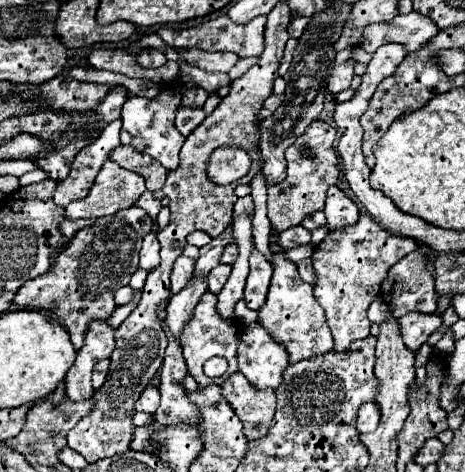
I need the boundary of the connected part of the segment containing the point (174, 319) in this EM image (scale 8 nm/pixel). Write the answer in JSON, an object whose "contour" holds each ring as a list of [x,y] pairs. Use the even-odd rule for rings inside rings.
{"contour":[[[192,280],[192,282],[188,282],[188,286],[182,292],[178,292],[170,298],[170,302],[166,306],[166,326],[176,340],[180,340],[182,328],[194,316],[194,308],[196,308],[200,296],[206,292],[206,288],[208,288],[206,280]]]}

